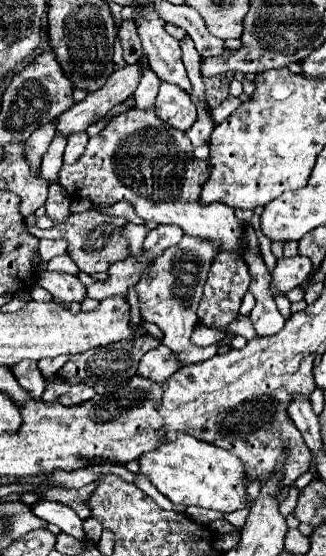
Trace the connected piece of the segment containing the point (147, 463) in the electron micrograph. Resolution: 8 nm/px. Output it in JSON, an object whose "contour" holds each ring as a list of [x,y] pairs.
{"contour":[[[184,432],[176,440],[164,442],[160,448],[146,452],[138,464],[140,472],[150,478],[158,492],[162,492],[176,506],[192,504],[230,514],[244,508],[248,502],[248,476],[244,472],[244,462],[236,454],[216,448],[214,444],[202,444],[202,440],[196,440]]]}

